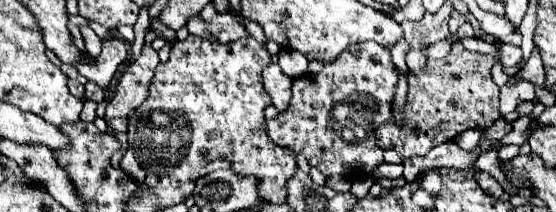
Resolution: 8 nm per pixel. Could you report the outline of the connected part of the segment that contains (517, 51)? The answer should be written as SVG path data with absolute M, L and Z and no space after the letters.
M495 42L495 46L498 49L500 61L502 65L516 65L522 58L522 50L520 47L513 46L511 44L501 44Z

